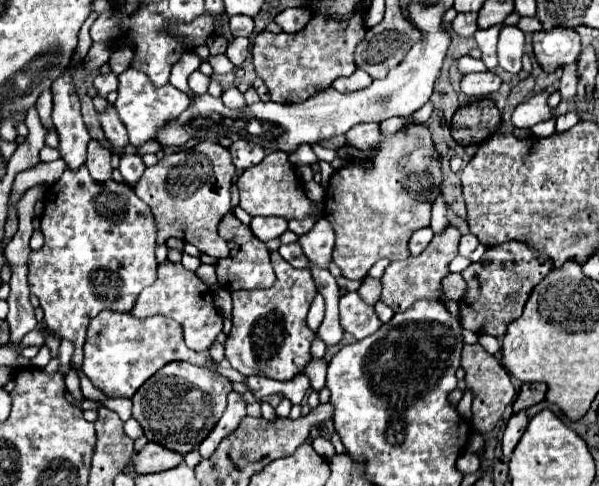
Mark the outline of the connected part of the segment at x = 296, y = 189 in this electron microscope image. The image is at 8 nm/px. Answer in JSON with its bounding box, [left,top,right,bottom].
[237,152,315,220]

